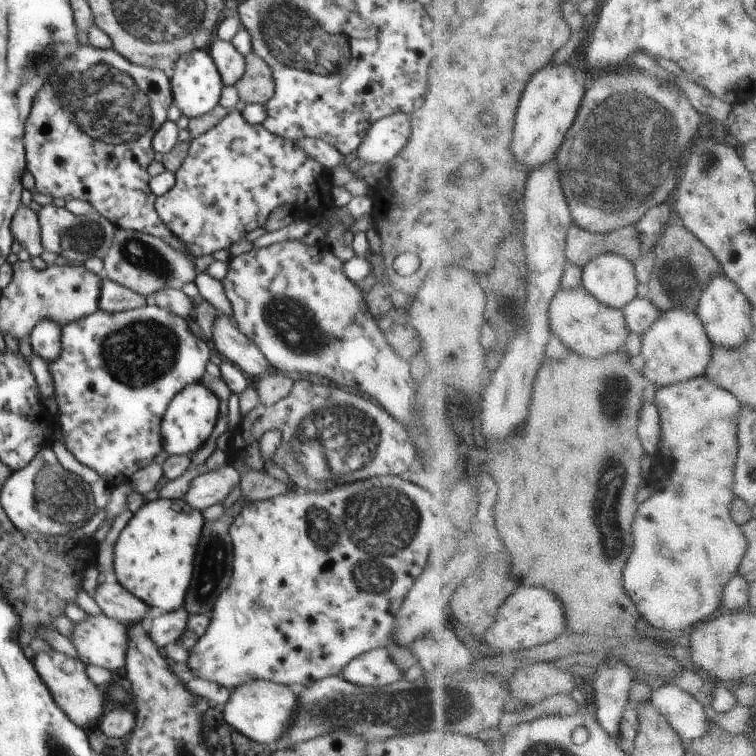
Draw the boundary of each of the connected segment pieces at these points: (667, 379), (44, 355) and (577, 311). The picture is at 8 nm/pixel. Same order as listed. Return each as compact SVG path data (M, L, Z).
M686 309L665 311L642 340L642 371L660 387L689 383L707 374L713 362L715 346L699 313Z
M41 320L29 336L33 354L48 364L53 363L62 351L61 329L54 321Z
M583 284L574 290L560 289L551 303L551 330L572 352L587 359L602 359L611 353L624 350L630 340L630 330L624 309L602 304Z

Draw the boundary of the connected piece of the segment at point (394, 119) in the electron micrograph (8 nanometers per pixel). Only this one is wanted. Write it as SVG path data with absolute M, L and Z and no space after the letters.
M394 113L372 124L357 153L360 162L387 165L407 145L411 119L406 113Z

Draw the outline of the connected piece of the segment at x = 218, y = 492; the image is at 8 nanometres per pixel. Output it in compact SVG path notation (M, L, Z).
M226 464L216 471L198 475L190 483L183 499L192 508L203 511L212 505L222 504L240 481L240 473L232 465Z

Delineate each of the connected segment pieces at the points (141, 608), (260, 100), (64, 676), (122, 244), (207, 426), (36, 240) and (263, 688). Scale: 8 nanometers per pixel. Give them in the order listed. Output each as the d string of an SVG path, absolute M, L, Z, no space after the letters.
M109 580L98 585L93 599L107 617L127 626L135 623L147 625L145 616L150 606L116 581Z
M254 51L245 56L245 73L234 85L246 104L265 105L275 91L272 69Z
M58 651L39 652L32 661L41 679L46 683L56 704L80 728L89 730L96 727L104 716L107 692L96 686L87 675L86 664L80 659L72 658Z
M122 228L115 230L113 243L102 260L104 276L148 298L149 301L158 291L181 290L184 284L195 282L198 274L195 262L184 251L174 248L161 238Z
M192 383L170 401L161 422L163 450L168 454L187 454L195 465L202 465L213 453L212 444L228 430L227 416L219 414L219 398L206 384Z
M22 204L11 220L13 237L30 256L40 256L45 248L41 243L41 228L37 212Z
M252 679L239 684L230 690L229 699L221 707L224 720L254 742L268 744L269 747L278 747L278 740L283 736L286 727L291 725L291 716L297 705L297 696L287 685L275 683L266 679Z

